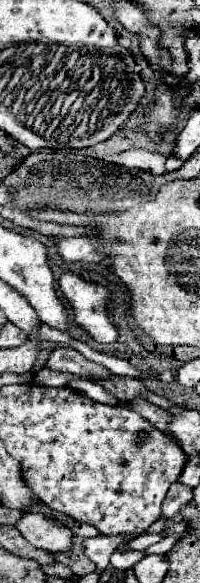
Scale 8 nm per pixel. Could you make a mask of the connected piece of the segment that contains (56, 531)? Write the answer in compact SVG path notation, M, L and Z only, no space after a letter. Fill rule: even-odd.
M24 512L22 518L16 522L16 528L34 548L40 548L52 554L66 550L74 540L74 534L70 528L40 512Z

